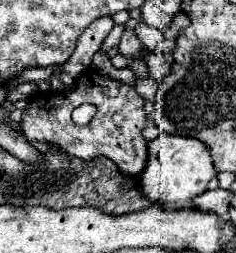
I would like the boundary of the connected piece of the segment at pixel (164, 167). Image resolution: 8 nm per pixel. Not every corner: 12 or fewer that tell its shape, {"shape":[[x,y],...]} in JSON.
{"shape":[[161,133],[141,189],[185,205],[217,175],[209,147]]}

